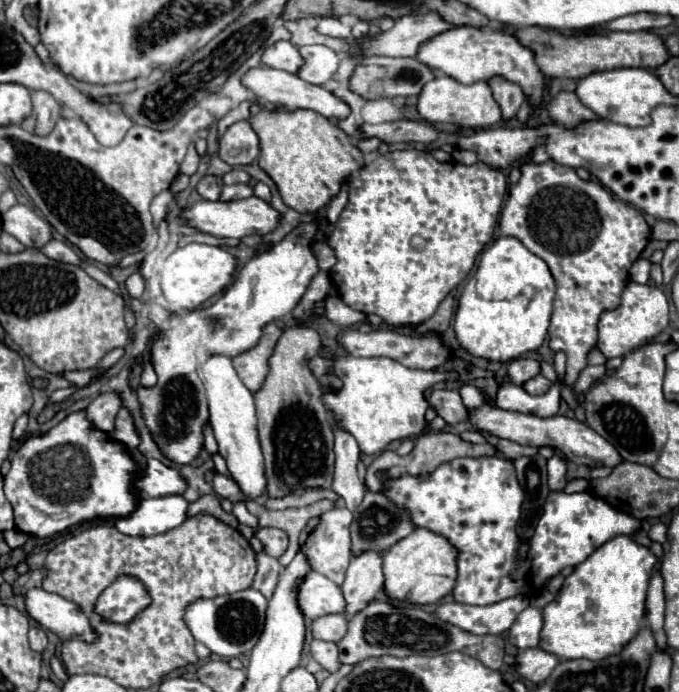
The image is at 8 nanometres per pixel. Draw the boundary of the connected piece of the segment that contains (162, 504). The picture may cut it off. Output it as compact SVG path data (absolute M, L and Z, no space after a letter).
M181 495L141 499L129 517L115 519L115 529L123 535L159 535L179 527L187 519L187 507Z

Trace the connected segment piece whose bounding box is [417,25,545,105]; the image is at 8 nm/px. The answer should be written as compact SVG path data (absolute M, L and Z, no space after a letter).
M495 25L477 29L477 27L453 27L449 31L443 31L423 43L419 47L417 59L425 65L429 65L435 71L441 71L449 77L453 77L459 83L475 83L475 81L487 81L493 75L503 75L505 79L519 83L531 101L531 105L541 103L543 95L543 73L535 65L533 53L519 45L519 41L511 35L499 33Z

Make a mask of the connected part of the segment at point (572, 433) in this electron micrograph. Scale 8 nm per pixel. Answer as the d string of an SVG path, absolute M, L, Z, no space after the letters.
M483 403L477 409L467 409L467 419L469 423L485 433L491 433L499 439L509 439L515 441L519 445L531 445L531 447L553 447L555 451L561 451L565 455L565 459L573 461L573 463L583 463L589 467L615 467L621 463L621 455L617 453L617 449L607 443L601 435L597 435L595 431L591 431L589 425L577 421L577 419L569 419L569 417L535 417L535 415L523 415L523 413L515 413L515 411L503 411L495 405L487 405Z

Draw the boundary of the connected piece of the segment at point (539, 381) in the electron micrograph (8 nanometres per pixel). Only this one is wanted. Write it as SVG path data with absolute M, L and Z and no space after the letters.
M537 375L537 377L529 379L529 381L523 385L523 389L525 389L529 395L543 395L543 393L549 391L549 387L551 387L551 383L549 383L549 379L545 379L543 375Z

